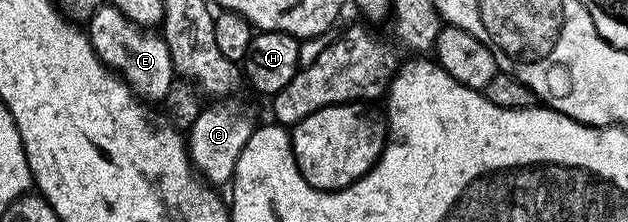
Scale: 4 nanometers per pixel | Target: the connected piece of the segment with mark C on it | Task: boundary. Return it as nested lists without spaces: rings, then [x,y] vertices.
[[[220,100],[215,104],[205,105],[198,120],[194,120],[194,124],[186,132],[188,159],[192,162],[193,170],[216,188],[227,187],[231,183],[238,168],[238,156],[242,156],[242,148],[246,148],[258,125],[255,112],[246,103],[232,101],[236,100]]]

